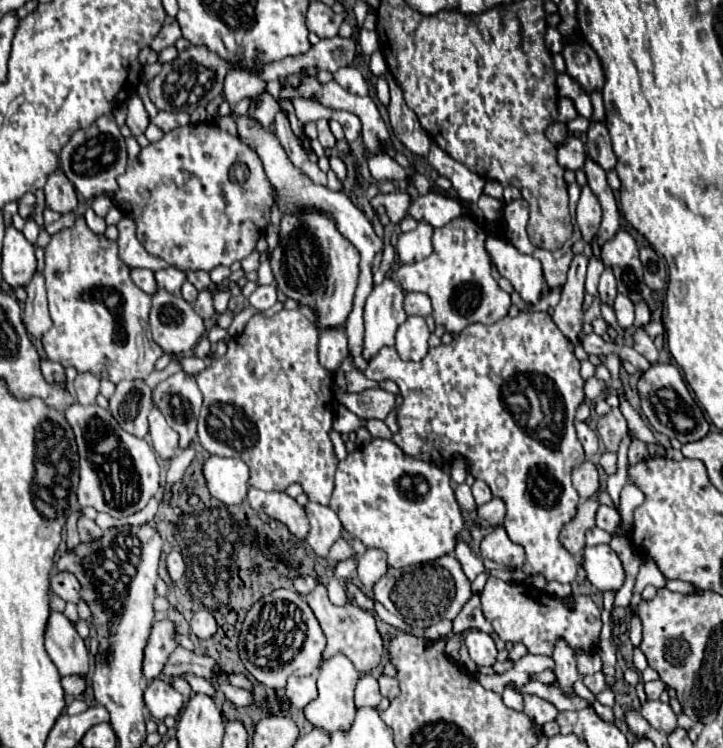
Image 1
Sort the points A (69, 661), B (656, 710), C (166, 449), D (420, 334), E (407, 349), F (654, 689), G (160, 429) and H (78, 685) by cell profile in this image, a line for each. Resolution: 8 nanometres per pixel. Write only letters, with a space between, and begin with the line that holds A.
A
B
C G
D E
F
H

